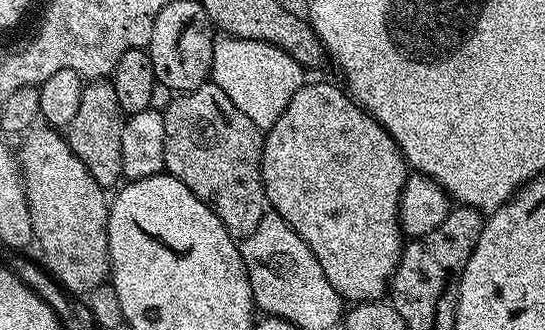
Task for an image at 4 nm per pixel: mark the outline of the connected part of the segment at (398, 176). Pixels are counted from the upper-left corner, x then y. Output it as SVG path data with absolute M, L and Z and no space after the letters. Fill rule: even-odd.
M317 81L314 85L305 83L301 89L295 92L278 122L264 134L265 146L261 156L261 182L265 188L265 200L268 208L283 219L287 219L287 223L299 235L299 239L303 239L303 243L307 243L307 247L311 247L315 259L319 259L319 267L323 267L323 275L327 275L331 287L335 287L335 291L339 291L341 298L349 303L380 301L390 292L393 272L397 269L401 258L403 234L399 219L399 203L403 195L405 181L411 170L409 164L405 162L400 147L395 143L395 139L391 139L388 131L366 109L362 109L340 84L338 85L328 85L325 81Z

